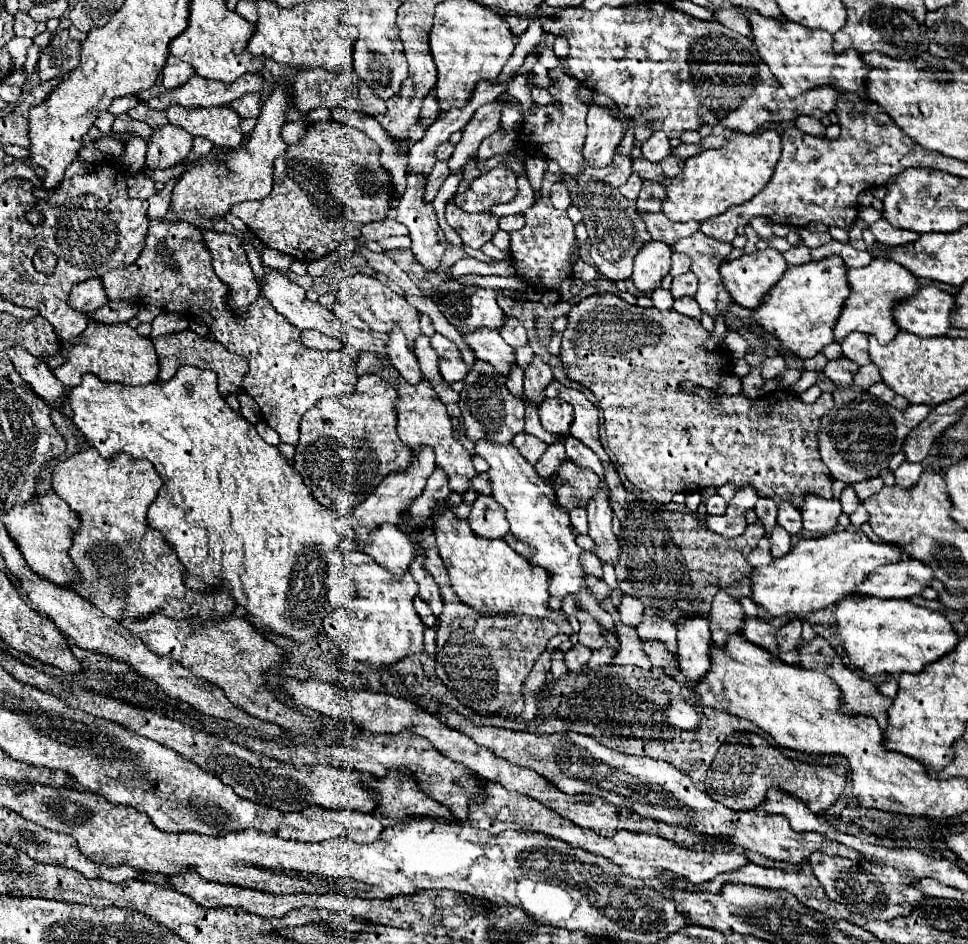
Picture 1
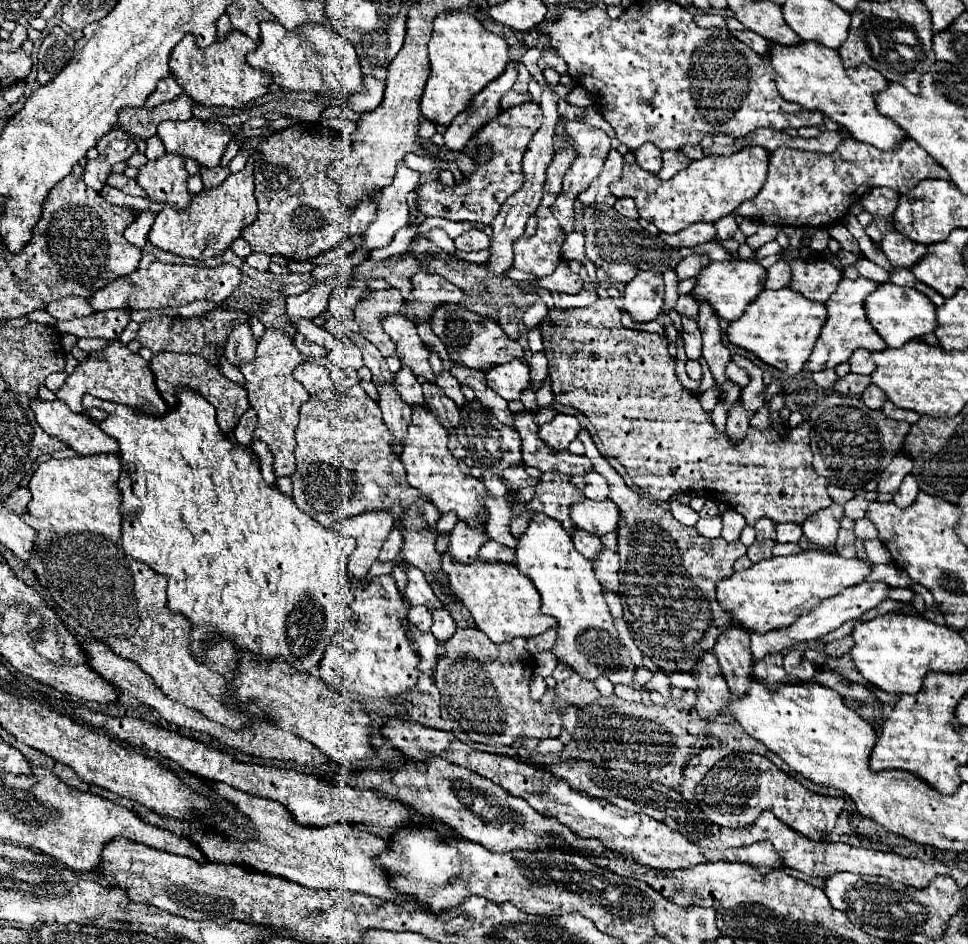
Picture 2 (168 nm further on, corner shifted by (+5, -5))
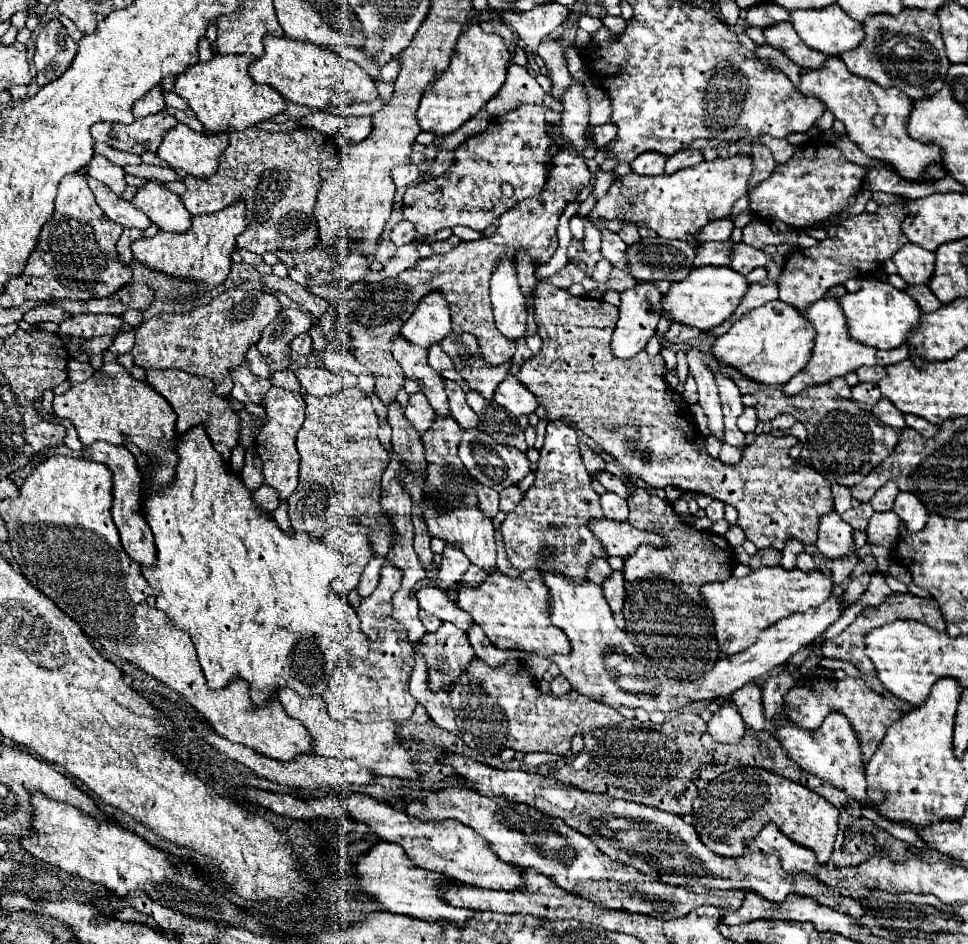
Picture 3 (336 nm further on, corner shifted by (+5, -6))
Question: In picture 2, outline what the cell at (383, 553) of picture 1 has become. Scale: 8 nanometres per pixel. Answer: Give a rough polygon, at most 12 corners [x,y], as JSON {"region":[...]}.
{"region":[[403,563],[407,575],[405,599],[411,605],[435,605],[441,601],[429,587],[423,571]]}

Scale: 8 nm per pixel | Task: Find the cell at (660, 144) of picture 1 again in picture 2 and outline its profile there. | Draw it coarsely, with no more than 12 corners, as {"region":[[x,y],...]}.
{"region":[[645,143],[635,153],[637,163],[657,173],[661,169],[661,151]]}

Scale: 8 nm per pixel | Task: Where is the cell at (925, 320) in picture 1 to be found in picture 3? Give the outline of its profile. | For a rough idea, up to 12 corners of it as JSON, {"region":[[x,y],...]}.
{"region":[[875,278],[839,296],[851,338],[905,344],[921,318],[907,292]]}

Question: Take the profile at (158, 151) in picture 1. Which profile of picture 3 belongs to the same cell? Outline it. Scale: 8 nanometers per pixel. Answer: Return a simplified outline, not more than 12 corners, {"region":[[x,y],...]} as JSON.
{"region":[[147,182],[131,204],[161,232],[183,234],[191,214],[177,194]]}

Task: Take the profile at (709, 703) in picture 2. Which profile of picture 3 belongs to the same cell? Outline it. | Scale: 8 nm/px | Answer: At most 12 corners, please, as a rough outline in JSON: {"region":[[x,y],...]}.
{"region":[[733,702],[707,722],[713,740],[737,744],[745,724]]}

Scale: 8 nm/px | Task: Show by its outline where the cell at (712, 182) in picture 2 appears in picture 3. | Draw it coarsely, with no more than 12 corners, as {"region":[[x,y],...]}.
{"region":[[751,158],[629,172],[587,218],[693,244],[747,194]]}

